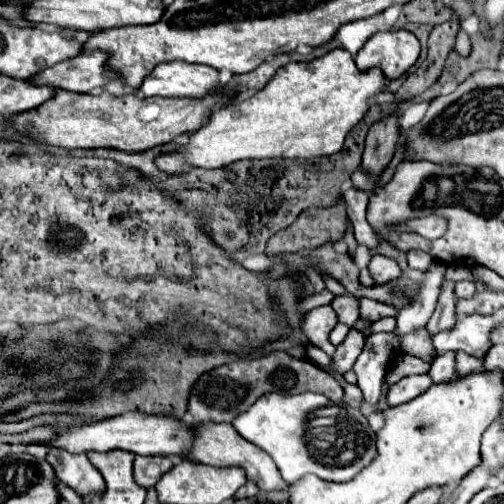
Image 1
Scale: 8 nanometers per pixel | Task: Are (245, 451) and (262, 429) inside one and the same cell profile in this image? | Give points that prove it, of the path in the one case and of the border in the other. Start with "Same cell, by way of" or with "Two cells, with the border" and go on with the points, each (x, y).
Two cells, with the border (232, 423), (233, 428), (245, 440), (256, 444), (267, 454), (270, 454), (270, 457), (279, 467), (283, 478), (290, 485)

